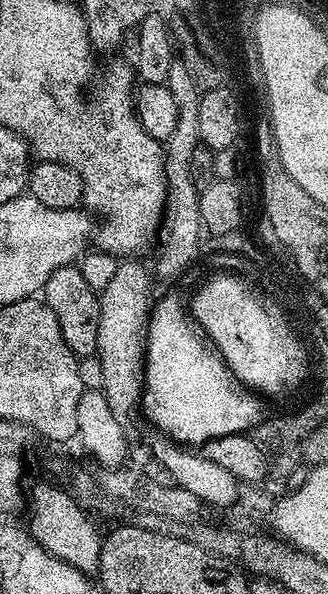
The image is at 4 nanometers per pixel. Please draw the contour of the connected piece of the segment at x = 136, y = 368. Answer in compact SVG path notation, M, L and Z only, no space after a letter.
M138 258L123 259L112 278L112 283L104 286L98 298L100 338L96 355L100 358L100 366L104 370L101 391L111 406L112 414L121 422L128 421L129 416L136 412L142 399L142 388L146 385L146 331L150 325L152 295L150 296L150 272L140 261Z

